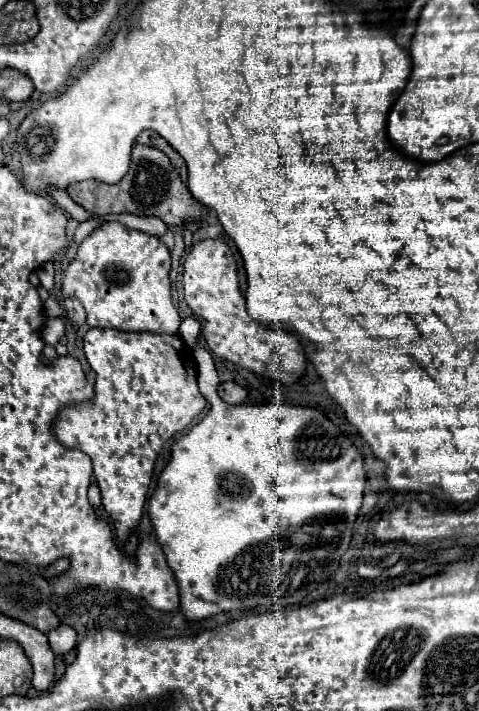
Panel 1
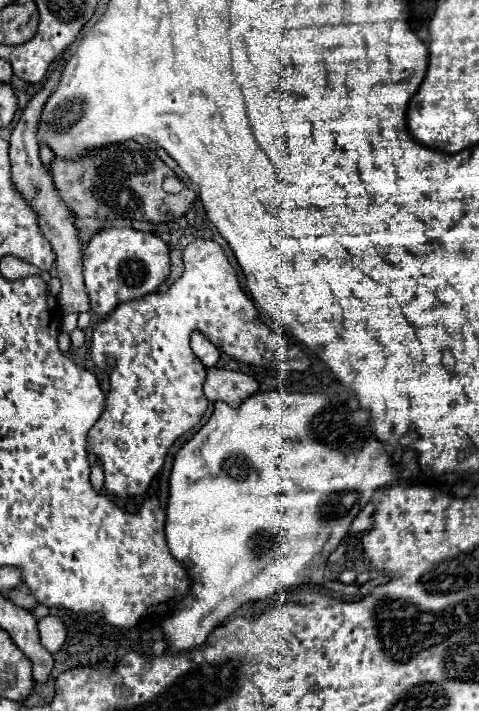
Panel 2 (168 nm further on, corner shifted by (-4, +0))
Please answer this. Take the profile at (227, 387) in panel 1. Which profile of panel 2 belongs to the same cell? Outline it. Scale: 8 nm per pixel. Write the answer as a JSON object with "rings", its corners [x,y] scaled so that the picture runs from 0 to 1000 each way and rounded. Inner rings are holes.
{"rings":[[[434,518],[434,529],[426,537],[426,557],[438,565],[468,563],[480,571],[501,571],[505,563],[539,551],[539,537],[505,523],[472,520],[472,518]]]}

